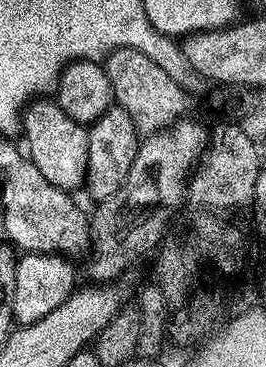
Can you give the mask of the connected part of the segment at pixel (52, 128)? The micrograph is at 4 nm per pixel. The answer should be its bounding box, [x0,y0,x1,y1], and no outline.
[21,98,87,190]

